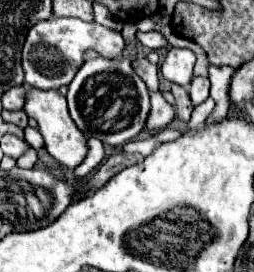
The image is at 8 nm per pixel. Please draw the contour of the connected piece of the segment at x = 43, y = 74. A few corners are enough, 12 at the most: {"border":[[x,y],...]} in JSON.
{"border":[[37,22],[23,46],[25,84],[67,86],[85,52],[121,58],[125,40],[95,22]]}

